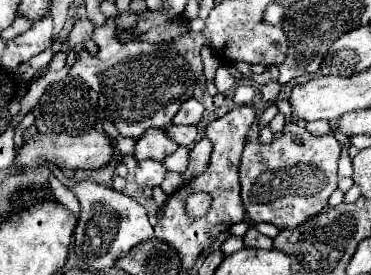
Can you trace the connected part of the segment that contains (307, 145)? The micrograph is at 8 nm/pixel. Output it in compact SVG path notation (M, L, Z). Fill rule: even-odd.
M288 124L284 128L284 136L276 138L270 144L260 142L246 142L242 160L240 160L240 186L242 186L242 202L246 208L246 214L252 222L270 222L278 228L292 228L310 216L318 214L328 206L330 194L336 190L336 176L338 176L338 154L340 144L338 140L330 136L310 136L304 126ZM294 138L302 138L302 144L296 144Z

